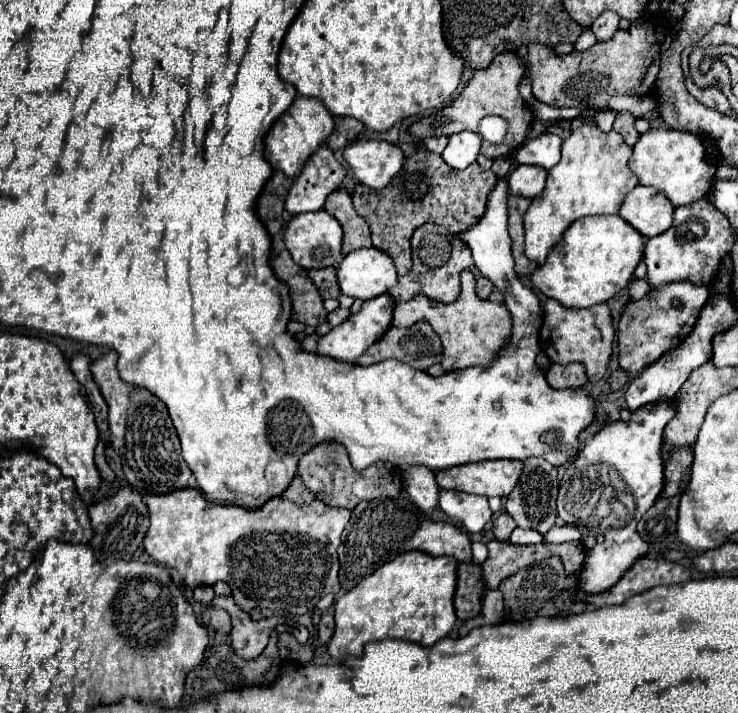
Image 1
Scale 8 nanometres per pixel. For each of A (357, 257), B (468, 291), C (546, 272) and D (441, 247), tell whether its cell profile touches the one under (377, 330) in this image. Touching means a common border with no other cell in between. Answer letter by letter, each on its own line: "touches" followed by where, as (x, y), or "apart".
A: touches (376, 296)
B: touches (392, 313)
C: apart
D: touches (392, 296)

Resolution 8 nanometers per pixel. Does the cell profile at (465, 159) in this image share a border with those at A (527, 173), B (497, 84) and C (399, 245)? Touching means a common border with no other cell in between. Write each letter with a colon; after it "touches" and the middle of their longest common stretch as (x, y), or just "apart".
A: apart
B: touches (462, 131)
C: touches (452, 167)

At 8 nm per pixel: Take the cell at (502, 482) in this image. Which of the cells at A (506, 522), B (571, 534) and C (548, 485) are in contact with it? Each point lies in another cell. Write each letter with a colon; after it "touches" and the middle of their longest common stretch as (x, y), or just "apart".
A: apart
B: apart
C: touches (517, 480)

